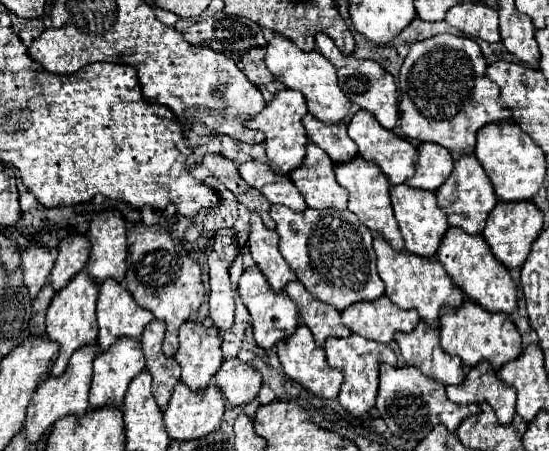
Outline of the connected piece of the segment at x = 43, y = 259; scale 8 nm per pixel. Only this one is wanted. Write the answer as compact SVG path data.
M31 246L23 250L21 254L21 268L25 270L25 286L29 288L31 298L39 294L39 290L45 286L51 270L53 270L55 258L49 248L43 246Z

